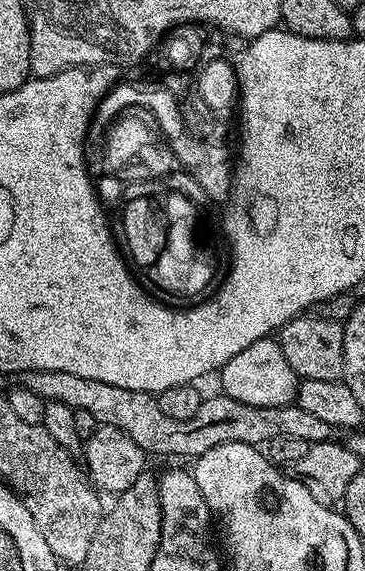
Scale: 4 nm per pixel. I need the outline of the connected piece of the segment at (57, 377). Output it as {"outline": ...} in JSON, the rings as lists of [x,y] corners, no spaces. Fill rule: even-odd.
{"outline":[[[22,370],[16,375],[16,378],[17,386],[35,392],[35,396],[44,398],[46,402],[58,402],[59,404],[67,404],[73,410],[91,412],[91,416],[95,416],[95,420],[100,425],[119,428],[119,432],[127,432],[127,436],[131,436],[131,440],[135,440],[135,444],[139,444],[139,448],[149,456],[174,454],[177,458],[196,460],[203,452],[211,452],[211,448],[219,448],[219,444],[234,442],[235,444],[247,444],[261,448],[279,436],[292,436],[299,440],[307,440],[312,444],[330,441],[335,434],[334,427],[323,424],[323,420],[318,420],[315,416],[303,412],[303,408],[299,408],[296,404],[280,406],[279,408],[259,408],[224,396],[206,397],[202,401],[199,412],[195,412],[195,416],[191,416],[191,420],[171,420],[171,416],[167,416],[160,410],[156,397],[144,390],[119,388],[115,384],[103,384],[103,380],[91,380],[87,376],[75,376],[75,372],[55,372],[54,370]]]}

